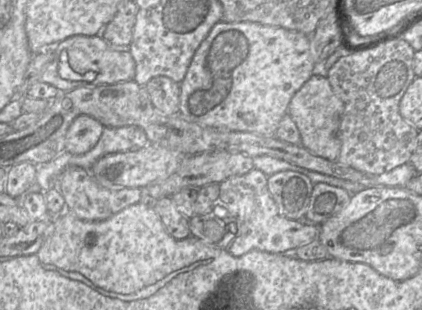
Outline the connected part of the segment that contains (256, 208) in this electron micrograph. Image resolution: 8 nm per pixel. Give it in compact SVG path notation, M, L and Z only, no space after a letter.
M253 168L246 174L233 176L219 184L218 201L227 205L237 222L237 236L227 249L235 257L240 257L255 249L282 254L289 249L297 249L319 237L319 225L304 225L298 220L287 219L279 214L278 207L268 190L267 180L268 176Z

